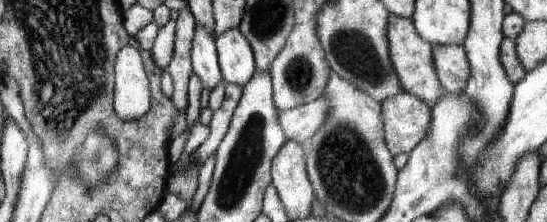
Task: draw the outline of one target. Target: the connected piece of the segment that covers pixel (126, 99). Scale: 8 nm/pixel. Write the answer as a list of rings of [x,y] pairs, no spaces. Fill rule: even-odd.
[[[123,48],[117,56],[114,65],[114,110],[123,121],[136,120],[150,110],[150,90],[142,65],[142,57],[135,48]]]

